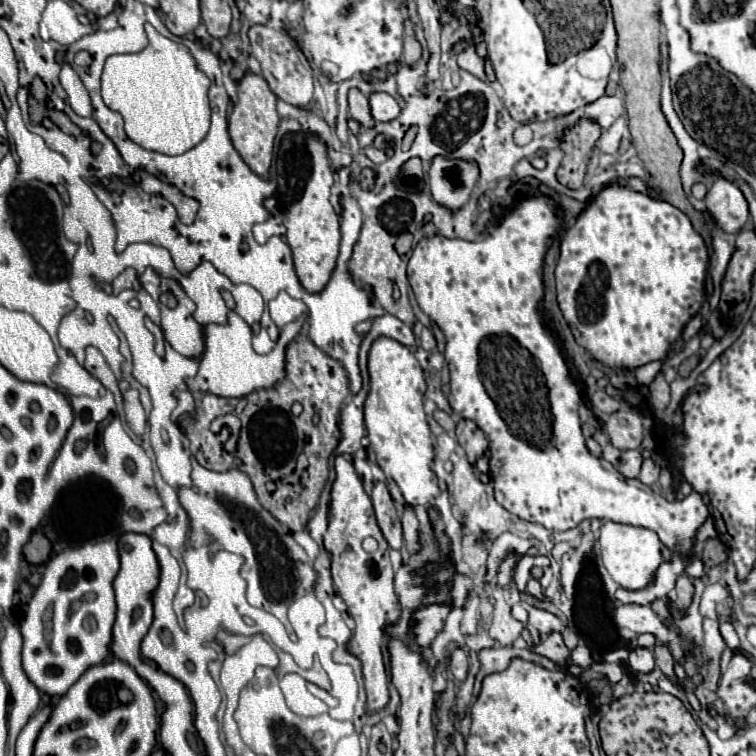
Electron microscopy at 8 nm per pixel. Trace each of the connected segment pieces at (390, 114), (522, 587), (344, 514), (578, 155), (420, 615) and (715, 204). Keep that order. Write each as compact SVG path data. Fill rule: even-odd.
M372 93L368 101L370 101L372 117L376 121L392 121L396 119L396 115L400 115L398 101L388 93Z
M524 555L524 557L518 561L516 569L514 569L514 587L516 587L520 593L524 593L524 591L526 591L526 583L528 583L528 579L530 579L530 569L534 566L543 568L549 565L550 560L546 556L531 557L530 555Z
M338 455L334 467L336 467L336 481L332 485L330 517L328 517L328 531L324 535L324 547L332 555L332 579L336 591L344 599L350 617L356 621L356 629L348 649L362 661L364 687L368 695L368 713L376 713L384 709L390 701L388 675L382 659L382 637L384 637L384 627L394 625L398 621L400 603L394 591L390 547L376 523L372 501L364 493L362 481L348 457ZM366 537L374 537L378 541L378 549L374 553L366 553L362 549L362 541Z
M580 119L562 137L562 150L566 153L556 176L558 181L571 189L578 189L584 183L584 176L590 162L590 151L600 139L600 127L590 119Z
M428 605L414 613L410 627L416 633L418 645L422 645L422 647L432 645L434 637L442 631L448 613L450 613L448 605Z
M722 175L716 177L714 185L706 193L706 209L712 213L718 227L722 227L726 233L738 233L746 227L750 213L748 203L740 187Z

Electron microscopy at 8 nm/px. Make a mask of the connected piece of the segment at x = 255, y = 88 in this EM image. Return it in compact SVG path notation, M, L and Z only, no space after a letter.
M246 73L246 77L238 83L238 103L232 109L228 129L232 143L240 153L240 157L244 159L244 163L248 163L248 167L262 179L268 179L270 173L278 125L280 125L280 115L276 111L276 95L270 91L266 79L254 73Z

